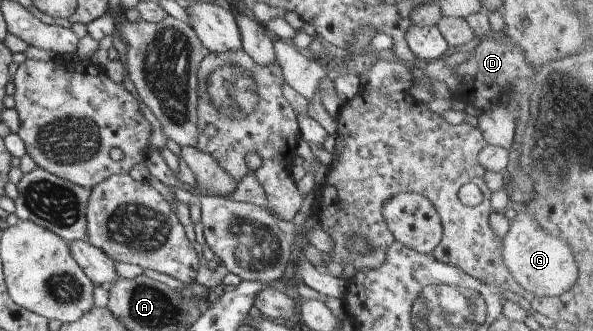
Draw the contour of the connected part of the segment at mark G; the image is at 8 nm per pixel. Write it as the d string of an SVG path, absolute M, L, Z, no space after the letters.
M522 208L510 221L502 243L501 261L504 269L509 271L514 281L525 291L530 291L539 297L557 297L573 287L577 278L577 267L571 247L565 241L551 237L535 223L529 211Z

